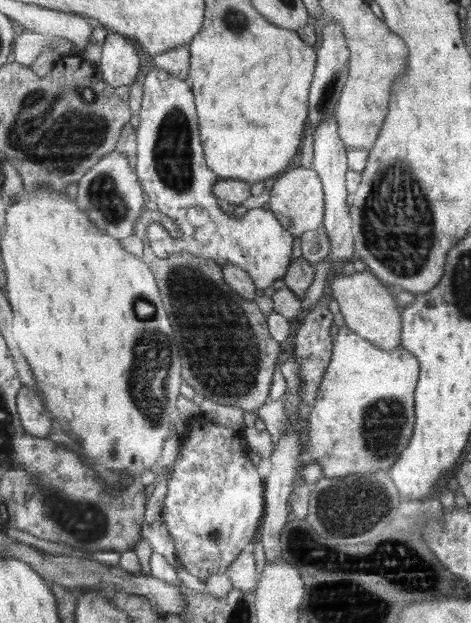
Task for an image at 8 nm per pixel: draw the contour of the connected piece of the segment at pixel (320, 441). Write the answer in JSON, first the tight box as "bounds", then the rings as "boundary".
{"bounds":[304,325,418,478],"boundary":[[[342,325],[341,327],[333,329],[332,339],[334,343],[331,347],[331,360],[330,365],[326,368],[326,374],[323,375],[322,382],[319,384],[318,394],[315,396],[315,404],[308,416],[308,440],[304,446],[304,453],[306,458],[311,462],[316,462],[321,466],[321,471],[326,478],[335,478],[346,476],[360,476],[364,474],[372,474],[376,470],[388,470],[388,466],[392,466],[392,462],[398,458],[398,455],[408,444],[408,438],[411,437],[411,432],[414,424],[413,414],[413,390],[418,376],[418,363],[417,360],[412,357],[410,352],[407,352],[401,345],[396,346],[391,352],[384,352],[380,348],[376,348],[360,338],[357,334],[354,334],[348,327]]]}

